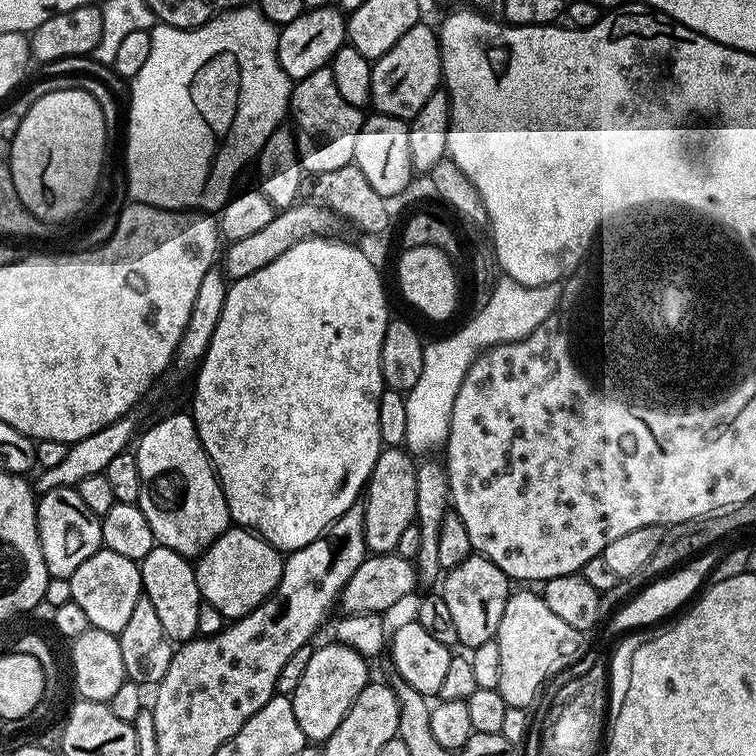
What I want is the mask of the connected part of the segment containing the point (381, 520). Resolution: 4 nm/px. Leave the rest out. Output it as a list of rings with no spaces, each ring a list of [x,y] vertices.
[[[385,447],[376,460],[374,470],[368,475],[366,495],[362,503],[364,505],[364,533],[369,553],[395,553],[398,541],[402,538],[402,533],[406,531],[406,526],[410,526],[416,519],[416,507],[418,506],[416,469],[418,464],[411,458],[413,459],[403,447]]]

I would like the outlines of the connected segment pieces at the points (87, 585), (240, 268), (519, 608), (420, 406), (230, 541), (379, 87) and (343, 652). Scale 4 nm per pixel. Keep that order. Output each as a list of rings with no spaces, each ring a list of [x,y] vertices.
[[[101,547],[95,552],[68,580],[72,591],[72,600],[82,606],[91,627],[119,634],[130,614],[134,611],[134,604],[142,594],[140,586],[140,565],[130,558],[122,558],[122,554],[114,554],[114,550]]]
[[[297,202],[288,208],[281,208],[263,230],[258,230],[246,238],[231,241],[222,252],[222,271],[225,277],[229,281],[247,278],[249,274],[254,274],[254,270],[262,270],[262,266],[274,262],[274,258],[278,258],[278,254],[286,254],[286,250],[290,250],[290,246],[294,246],[298,242],[309,240],[315,236],[336,238],[343,233],[340,231],[346,228],[346,224],[338,214],[326,210],[321,204],[307,203]]]
[[[513,591],[506,602],[506,610],[502,610],[502,622],[498,626],[494,637],[498,646],[498,654],[502,654],[502,670],[500,671],[500,693],[504,701],[510,708],[533,707],[532,703],[537,703],[542,689],[549,682],[556,679],[562,672],[569,671],[573,666],[579,665],[585,659],[584,640],[585,633],[574,630],[574,626],[569,626],[558,618],[558,614],[550,611],[550,606],[546,606],[543,595],[532,592]]]
[[[500,278],[492,285],[490,302],[476,308],[473,316],[457,332],[444,336],[441,340],[425,343],[422,358],[422,374],[418,382],[404,397],[406,402],[406,438],[404,444],[413,453],[428,452],[445,443],[450,430],[452,403],[464,381],[468,368],[486,348],[497,344],[509,344],[515,340],[525,340],[538,326],[553,319],[556,307],[562,301],[559,283],[546,286],[522,286],[507,278]]]
[[[239,526],[229,527],[195,561],[200,599],[214,606],[214,610],[221,612],[229,621],[239,620],[276,591],[282,578],[284,561],[280,549],[267,544],[255,532]]]
[[[427,22],[410,26],[394,46],[372,66],[371,107],[381,116],[393,116],[408,122],[426,106],[426,98],[434,94],[442,84],[440,70],[440,37],[437,29]]]
[[[331,643],[313,651],[302,679],[291,695],[294,718],[298,718],[298,726],[302,726],[302,734],[308,742],[328,740],[330,734],[334,734],[334,730],[342,726],[342,718],[346,718],[350,706],[354,706],[354,698],[358,698],[358,694],[362,694],[362,690],[370,682],[369,661],[365,656],[345,644]]]

